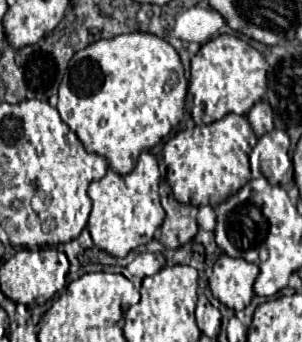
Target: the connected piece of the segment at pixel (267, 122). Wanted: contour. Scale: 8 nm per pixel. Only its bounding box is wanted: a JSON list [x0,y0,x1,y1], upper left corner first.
[248,102,274,138]

